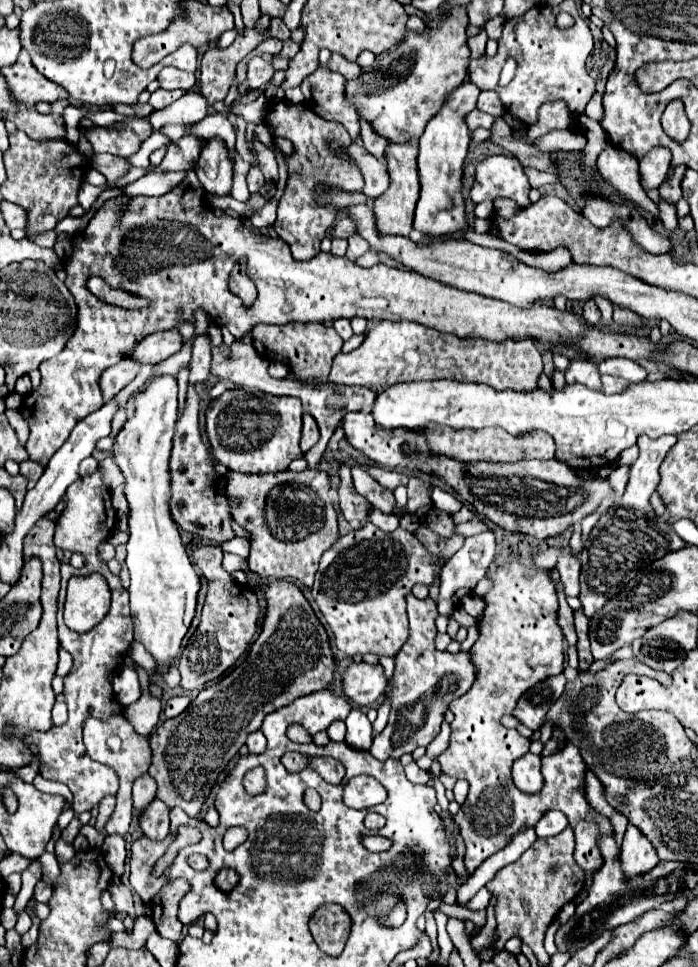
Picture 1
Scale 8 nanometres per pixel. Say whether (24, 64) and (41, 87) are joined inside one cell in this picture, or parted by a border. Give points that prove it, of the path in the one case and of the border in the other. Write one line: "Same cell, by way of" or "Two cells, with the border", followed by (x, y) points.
Same cell, by way of (31, 82)

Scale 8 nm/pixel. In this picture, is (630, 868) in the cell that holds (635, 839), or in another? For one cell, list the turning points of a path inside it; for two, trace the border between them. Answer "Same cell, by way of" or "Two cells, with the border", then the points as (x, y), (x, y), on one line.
Same cell, by way of (632, 854)

